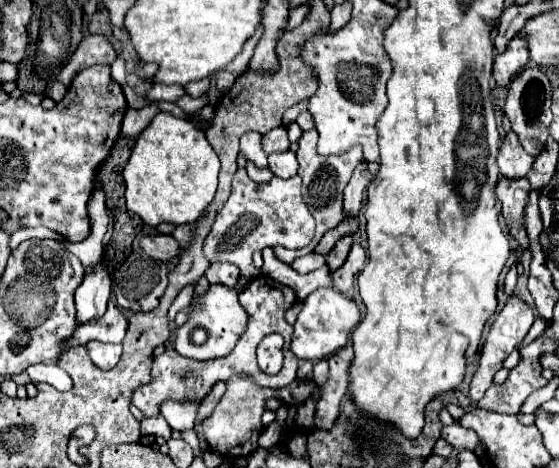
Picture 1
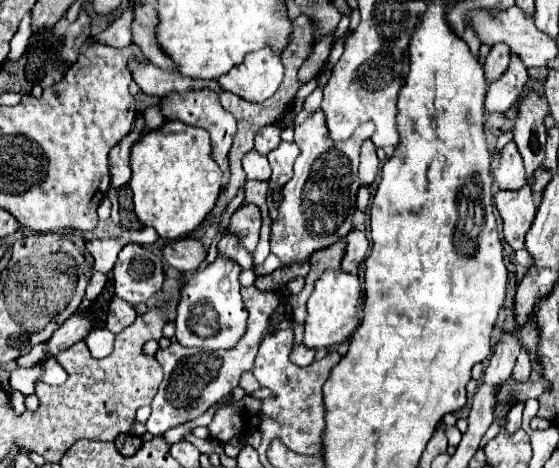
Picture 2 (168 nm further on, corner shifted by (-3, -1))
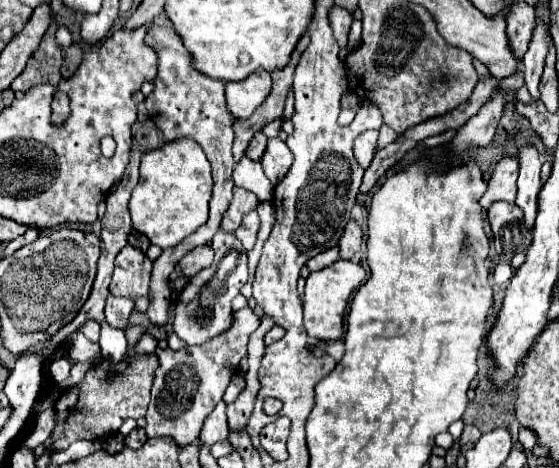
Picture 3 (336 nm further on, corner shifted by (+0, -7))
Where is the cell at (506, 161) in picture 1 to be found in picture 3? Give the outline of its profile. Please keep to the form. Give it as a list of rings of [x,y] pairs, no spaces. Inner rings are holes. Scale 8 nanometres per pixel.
[[[504,156],[496,164],[496,168],[488,180],[488,190],[480,198],[482,208],[488,210],[498,200],[514,202],[516,200],[516,178],[518,178],[518,158]]]

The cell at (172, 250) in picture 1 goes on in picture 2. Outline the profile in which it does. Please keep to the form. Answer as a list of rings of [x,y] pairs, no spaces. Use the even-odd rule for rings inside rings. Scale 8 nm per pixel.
[[[177,240],[169,242],[163,250],[163,258],[179,272],[195,270],[207,256],[205,246],[199,240]]]

